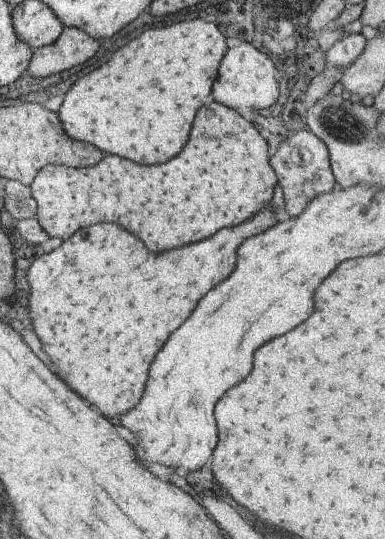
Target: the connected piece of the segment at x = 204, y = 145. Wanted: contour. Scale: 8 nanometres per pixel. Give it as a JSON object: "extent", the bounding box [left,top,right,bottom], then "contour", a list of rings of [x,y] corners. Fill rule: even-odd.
{"extent":[30,103,278,253],"contour":[[[205,103],[197,115],[195,115],[195,121],[191,125],[191,133],[189,133],[189,141],[185,143],[185,147],[181,149],[181,153],[173,159],[169,159],[167,163],[163,165],[137,165],[133,161],[127,161],[127,159],[121,159],[121,157],[115,157],[115,155],[105,155],[99,163],[92,165],[88,168],[74,168],[73,166],[47,164],[44,165],[33,178],[30,183],[30,194],[36,204],[36,220],[39,222],[41,229],[45,230],[45,233],[49,237],[57,237],[57,239],[67,239],[71,237],[73,231],[77,229],[83,229],[87,225],[93,225],[93,223],[117,223],[121,225],[123,229],[131,231],[133,235],[137,235],[145,247],[153,253],[159,253],[159,251],[165,251],[165,249],[175,249],[175,247],[181,247],[181,245],[189,245],[189,243],[195,243],[199,239],[205,239],[205,237],[211,237],[217,229],[221,227],[229,227],[229,225],[235,225],[235,223],[241,223],[245,217],[251,217],[257,209],[269,204],[272,197],[274,187],[278,183],[276,173],[273,171],[272,165],[269,163],[268,145],[266,139],[258,132],[257,126],[254,126],[254,122],[247,122],[243,116],[241,116],[233,108],[221,105],[220,103]]]}

